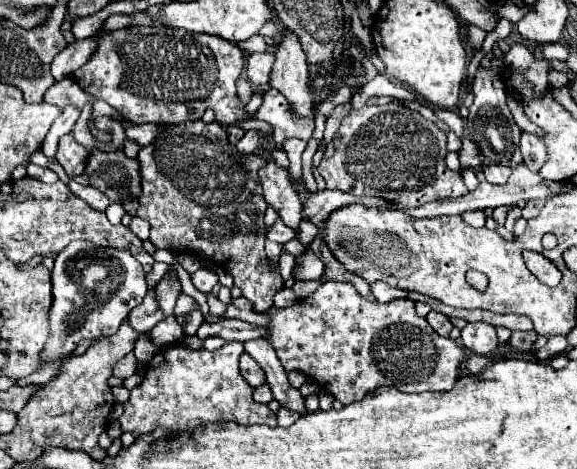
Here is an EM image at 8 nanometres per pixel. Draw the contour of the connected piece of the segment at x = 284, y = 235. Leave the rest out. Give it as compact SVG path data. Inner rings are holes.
M277 219L277 221L271 225L269 233L267 233L267 239L269 239L269 241L275 241L275 243L287 243L287 241L291 241L293 237L295 237L293 229L289 229L285 223L281 223L281 219Z

